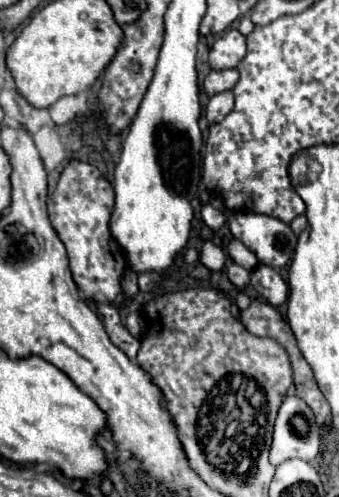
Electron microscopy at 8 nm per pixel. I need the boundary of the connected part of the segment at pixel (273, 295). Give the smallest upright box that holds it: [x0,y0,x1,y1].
[252,265,288,307]

